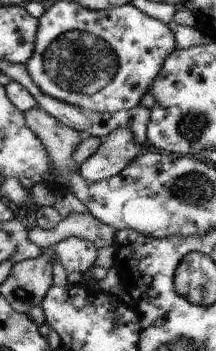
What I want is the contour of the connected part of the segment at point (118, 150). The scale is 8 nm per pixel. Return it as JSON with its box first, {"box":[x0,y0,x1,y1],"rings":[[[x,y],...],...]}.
{"box":[80,125,146,182],"rings":[[[130,125],[122,126],[102,139],[98,150],[81,164],[80,174],[90,182],[112,178],[120,174],[146,148],[134,142]]]}

